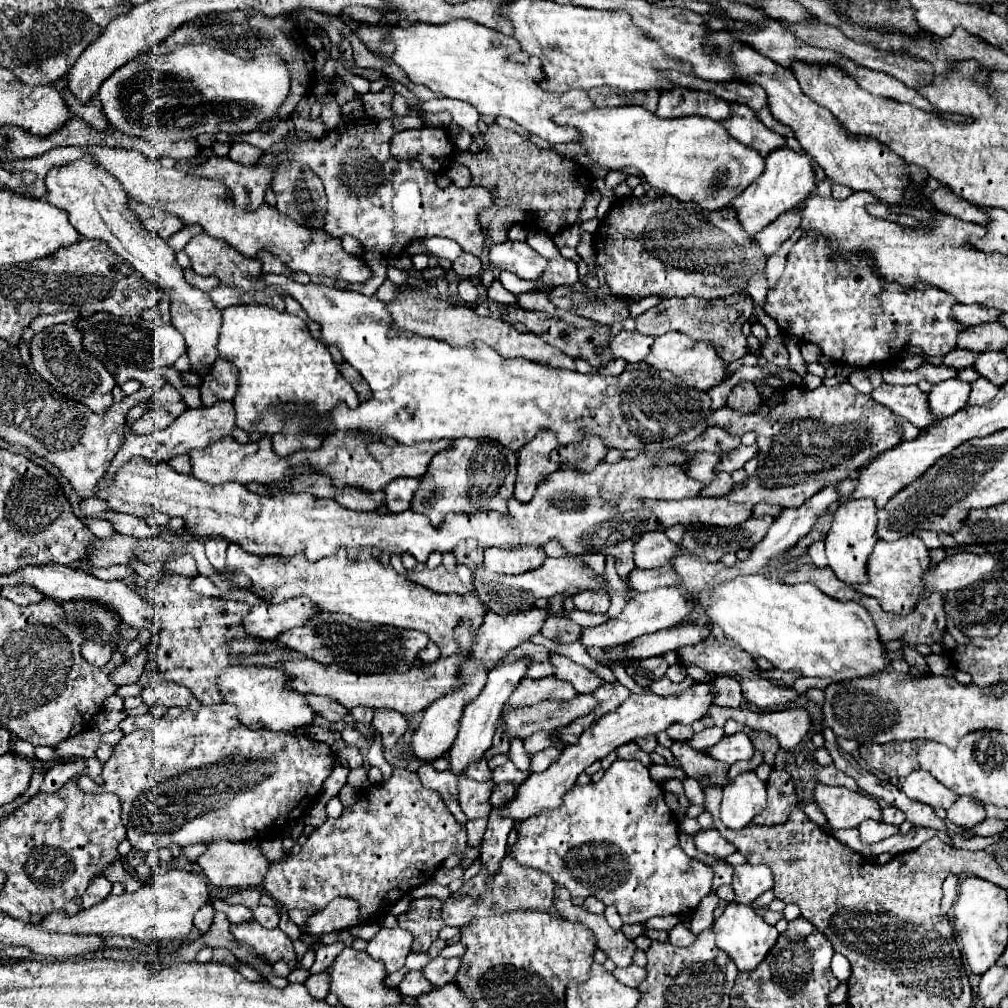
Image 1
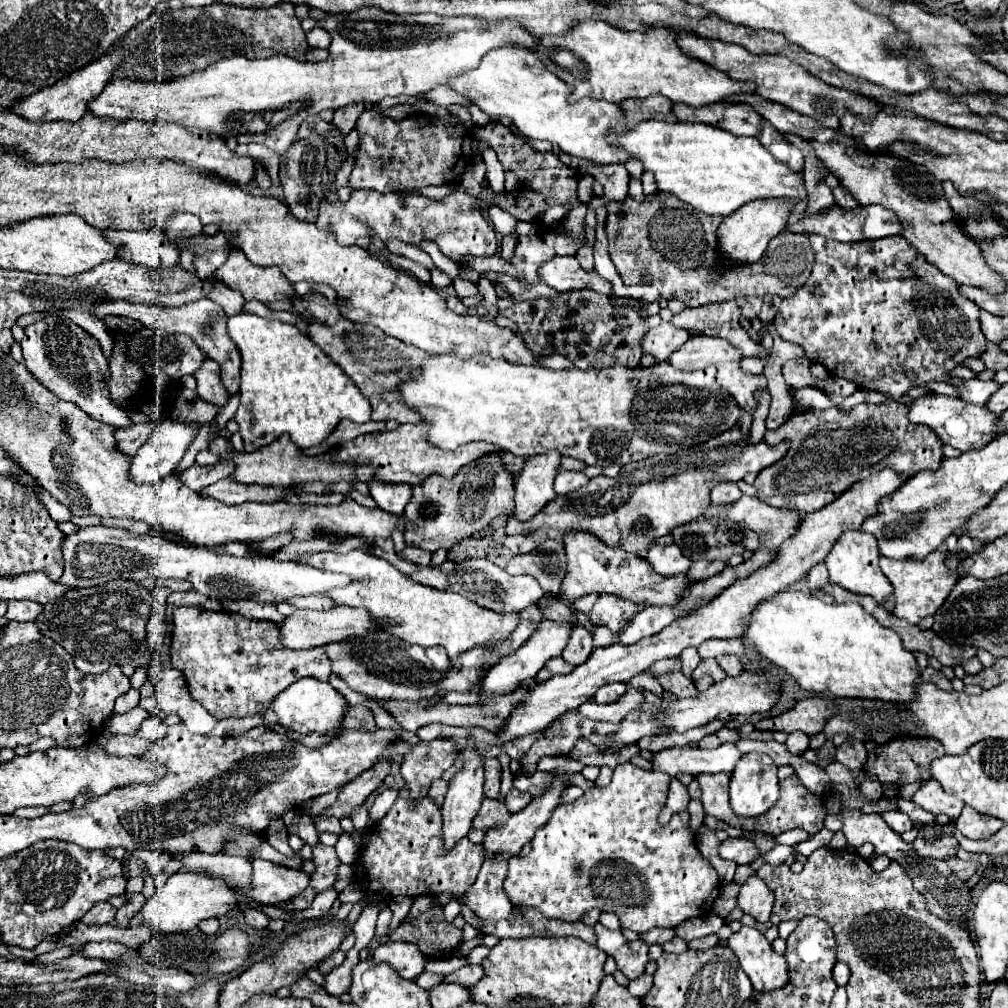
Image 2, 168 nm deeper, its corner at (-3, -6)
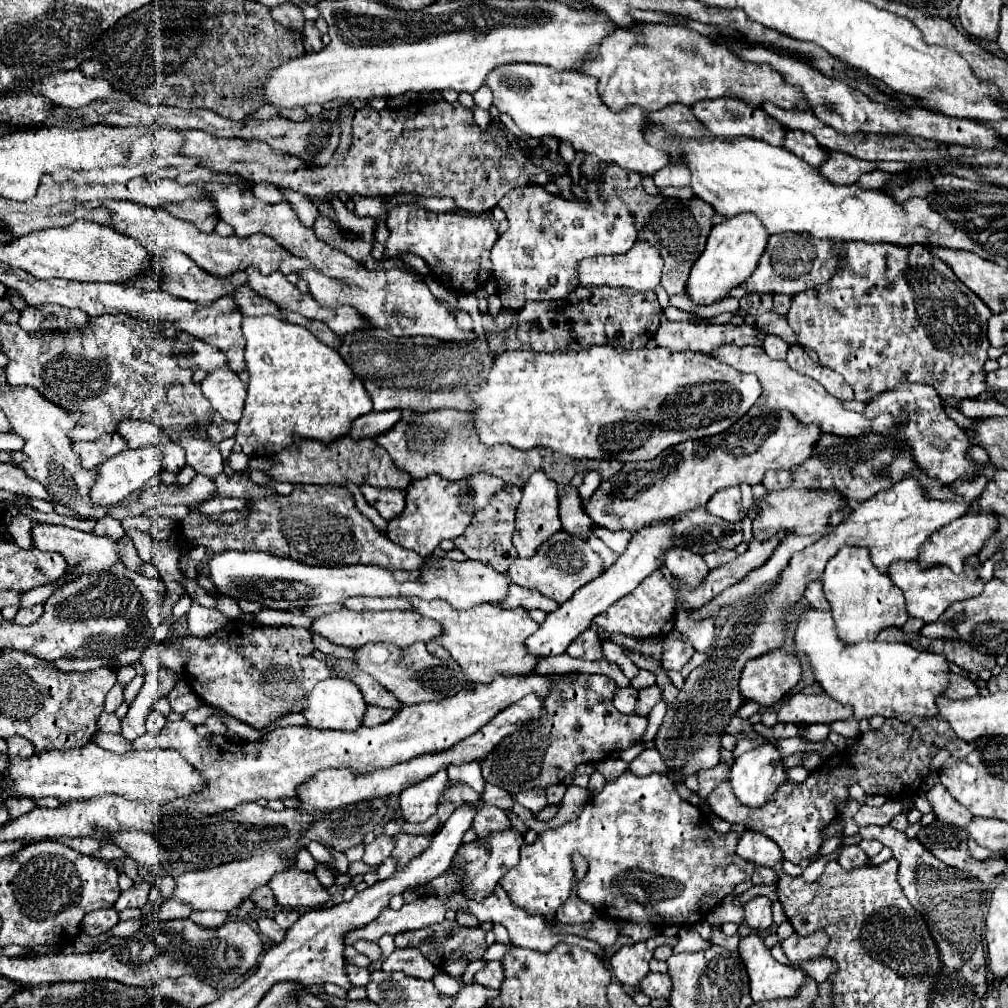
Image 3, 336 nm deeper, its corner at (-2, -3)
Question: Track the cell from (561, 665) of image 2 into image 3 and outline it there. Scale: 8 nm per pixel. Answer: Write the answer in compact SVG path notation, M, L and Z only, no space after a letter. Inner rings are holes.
M569 673L555 679L551 693L543 699L547 713L537 725L527 725L509 735L485 757L481 763L485 781L509 793L517 793L523 787L541 789L551 783L561 783L575 765L607 759L611 753L629 749L643 737L647 717L623 715L613 707L613 693L617 689L613 679L587 673L575 673L575 679L567 679L567 675ZM559 679L567 679L567 683L559 683Z

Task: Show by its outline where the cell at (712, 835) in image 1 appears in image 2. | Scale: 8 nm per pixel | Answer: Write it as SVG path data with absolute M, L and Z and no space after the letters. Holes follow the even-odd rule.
M728 838L720 844L718 852L722 858L734 860L738 864L750 864L760 856L756 844L750 842L748 838Z

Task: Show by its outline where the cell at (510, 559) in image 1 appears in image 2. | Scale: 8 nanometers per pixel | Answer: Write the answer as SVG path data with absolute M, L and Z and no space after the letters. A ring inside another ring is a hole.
M546 540L540 550L518 554L506 566L508 574L530 574L546 590L546 594L560 594L560 584L566 576L566 552L556 540Z

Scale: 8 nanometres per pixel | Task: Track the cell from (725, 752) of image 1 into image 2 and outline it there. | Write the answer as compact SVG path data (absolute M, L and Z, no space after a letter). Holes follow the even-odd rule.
M722 744L716 750L702 750L690 746L674 746L660 750L652 756L652 770L666 772L676 778L678 774L698 776L706 770L720 770L732 774L736 762L740 760L740 752L734 744Z

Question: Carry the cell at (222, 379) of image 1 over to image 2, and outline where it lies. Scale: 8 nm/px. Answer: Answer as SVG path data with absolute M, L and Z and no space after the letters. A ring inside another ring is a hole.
M202 298L200 302L192 302L192 304L184 304L178 308L170 308L170 306L160 306L160 304L132 304L132 302L96 302L92 314L98 320L104 320L106 316L124 316L124 318L134 318L140 320L144 326L148 328L156 328L156 330L166 330L170 334L186 334L190 336L214 362L220 364L222 370L222 382L228 388L230 394L238 392L238 384L240 384L240 352L236 350L236 344L230 340L228 332L226 332L226 320L228 316L224 314L222 306Z

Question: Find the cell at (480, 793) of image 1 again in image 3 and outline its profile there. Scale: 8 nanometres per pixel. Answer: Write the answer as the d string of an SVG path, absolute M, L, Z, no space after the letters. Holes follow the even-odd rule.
M481 805L473 819L473 831L479 837L487 837L493 831L503 831L509 827L511 827L511 821L505 815L505 811L499 811L497 807L489 807L489 805Z

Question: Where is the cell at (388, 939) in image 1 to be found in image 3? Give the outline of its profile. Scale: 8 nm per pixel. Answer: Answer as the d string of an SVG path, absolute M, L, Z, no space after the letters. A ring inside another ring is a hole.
M415 947L407 949L395 949L385 961L383 961L383 971L401 971L411 977L419 979L433 979L437 973L437 967L427 961L427 957L421 951L415 951Z

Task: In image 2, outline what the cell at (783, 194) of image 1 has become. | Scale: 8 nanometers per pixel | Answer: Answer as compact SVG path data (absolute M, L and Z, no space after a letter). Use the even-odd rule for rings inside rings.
M754 200L744 204L740 210L732 212L724 222L718 226L716 240L718 240L718 252L720 262L724 266L732 266L734 262L742 264L754 264L760 260L764 250L768 248L768 242L780 234L786 228L786 220L792 208L792 200Z

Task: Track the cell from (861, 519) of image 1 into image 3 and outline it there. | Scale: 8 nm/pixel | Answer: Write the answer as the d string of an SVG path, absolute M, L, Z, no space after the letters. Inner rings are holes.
M841 547L827 563L821 581L825 597L831 603L837 633L845 643L857 643L863 639L873 641L881 629L901 627L909 619L901 591L891 583L889 575L881 573L871 563L867 547Z

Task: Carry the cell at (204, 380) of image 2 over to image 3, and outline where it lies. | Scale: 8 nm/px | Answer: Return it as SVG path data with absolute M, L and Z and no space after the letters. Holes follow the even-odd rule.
M225 367L211 371L203 381L201 381L201 391L205 399L211 403L211 407L227 421L239 421L241 411L245 405L245 385L241 379L227 371Z

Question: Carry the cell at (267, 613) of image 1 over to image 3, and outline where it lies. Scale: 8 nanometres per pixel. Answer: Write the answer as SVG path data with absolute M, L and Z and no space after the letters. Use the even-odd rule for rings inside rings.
M339 609L327 615L321 615L313 621L309 627L313 635L321 635L329 639L335 645L343 647L361 647L365 643L375 643L375 641L387 641L399 647L407 647L415 641L429 643L435 635L441 633L439 623L433 619L427 619L423 615L417 615L415 611L349 611L349 609Z

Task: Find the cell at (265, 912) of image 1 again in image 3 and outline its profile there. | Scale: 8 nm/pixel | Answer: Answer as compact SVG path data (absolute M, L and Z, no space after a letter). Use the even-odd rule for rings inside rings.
M279 911L277 915L275 915L275 921L283 927L283 929L289 929L295 921L297 921L297 913L295 911Z

